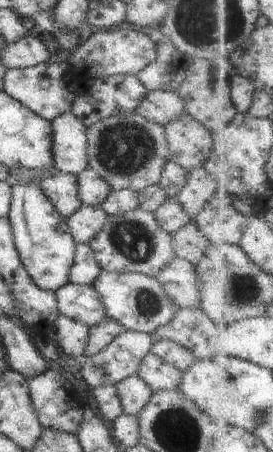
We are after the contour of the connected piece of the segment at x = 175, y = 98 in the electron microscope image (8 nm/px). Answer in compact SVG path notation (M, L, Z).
M148 91L135 112L164 126L185 112L185 102L177 91Z

